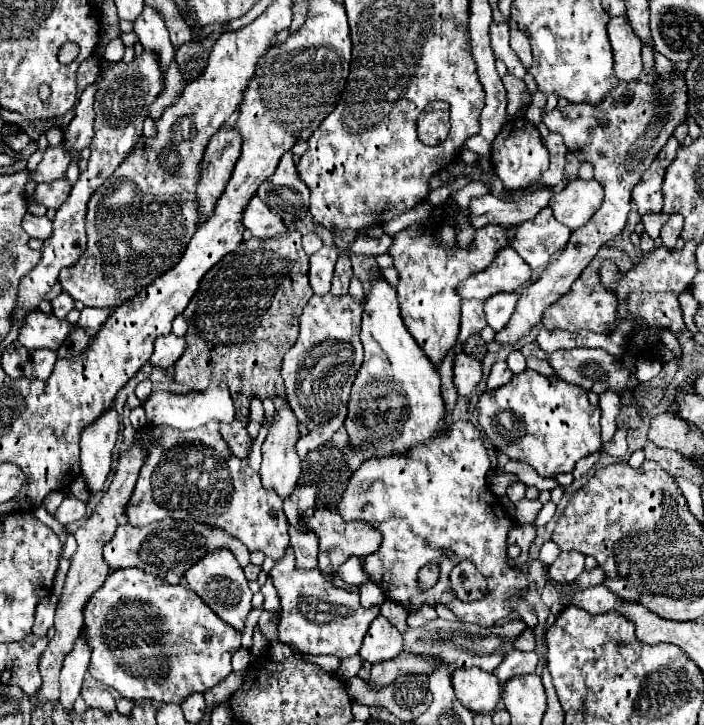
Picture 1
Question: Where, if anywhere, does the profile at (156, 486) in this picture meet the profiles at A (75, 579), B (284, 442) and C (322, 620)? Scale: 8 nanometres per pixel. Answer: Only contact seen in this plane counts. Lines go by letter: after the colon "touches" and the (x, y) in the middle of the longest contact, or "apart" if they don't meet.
A: touches (139, 473)
B: touches (268, 489)
C: touches (284, 553)

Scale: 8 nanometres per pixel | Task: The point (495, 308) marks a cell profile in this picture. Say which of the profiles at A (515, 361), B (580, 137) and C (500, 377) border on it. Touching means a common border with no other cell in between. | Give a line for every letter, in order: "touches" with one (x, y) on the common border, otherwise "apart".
A: apart
B: touches (512, 314)
C: apart

